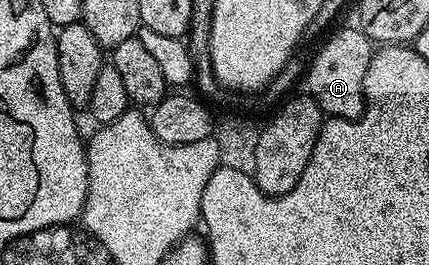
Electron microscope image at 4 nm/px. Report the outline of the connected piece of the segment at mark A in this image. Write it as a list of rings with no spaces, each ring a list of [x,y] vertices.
[[[345,28],[338,30],[318,50],[318,55],[309,59],[304,75],[304,90],[320,104],[323,115],[331,118],[360,118],[366,111],[366,93],[364,92],[364,76],[368,76],[368,64],[376,53],[375,43],[362,30]]]

